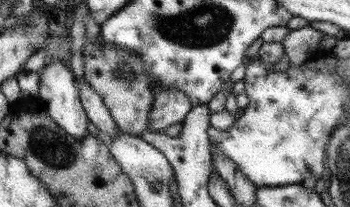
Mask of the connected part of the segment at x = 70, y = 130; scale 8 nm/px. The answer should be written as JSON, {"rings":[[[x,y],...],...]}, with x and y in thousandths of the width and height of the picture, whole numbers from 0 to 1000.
{"rings":[[[151,285],[131,304],[111,372],[111,478],[131,502],[134,551],[191,647],[237,676],[251,647],[251,570],[197,314]]]}

